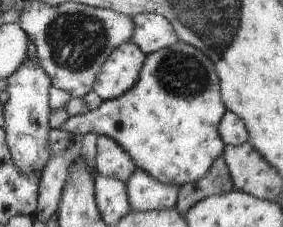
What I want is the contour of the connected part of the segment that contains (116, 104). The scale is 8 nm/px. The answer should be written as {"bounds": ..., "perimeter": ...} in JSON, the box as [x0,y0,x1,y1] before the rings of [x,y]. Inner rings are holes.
{"bounds":[60,40,227,188],"perimeter":[[[177,40],[177,42],[174,42],[170,47],[146,55],[144,65],[140,70],[138,81],[133,88],[130,88],[130,90],[125,94],[122,94],[119,98],[103,101],[96,110],[68,118],[68,120],[62,124],[60,129],[68,132],[74,137],[74,139],[82,138],[82,136],[91,133],[105,135],[106,137],[112,138],[112,140],[114,140],[132,158],[132,161],[137,168],[143,169],[148,175],[156,178],[159,182],[173,183],[180,188],[180,186],[184,184],[193,184],[196,180],[203,178],[213,166],[214,160],[223,154],[223,149],[226,145],[220,139],[219,125],[226,112],[227,109],[224,107],[222,101],[219,79],[215,70],[214,62],[208,60],[208,58],[206,58],[203,53],[200,53],[195,47]]]}

